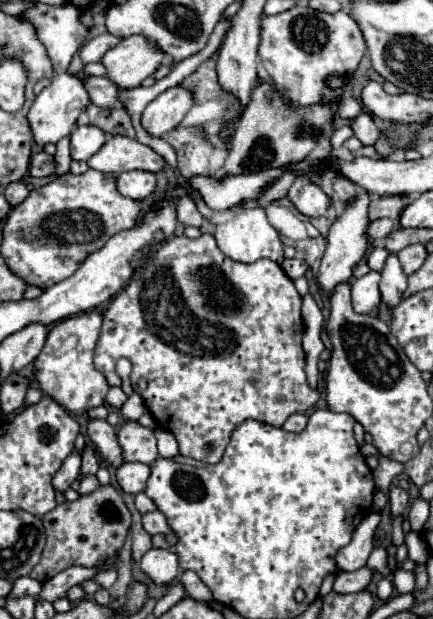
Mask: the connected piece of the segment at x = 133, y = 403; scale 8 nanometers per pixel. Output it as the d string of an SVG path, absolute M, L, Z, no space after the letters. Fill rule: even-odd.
M131 394L127 398L127 402L123 404L123 408L121 408L121 414L127 420L139 420L139 416L145 414L145 412L147 412L147 408L145 408L145 404L143 404L143 400L141 400L139 394Z

